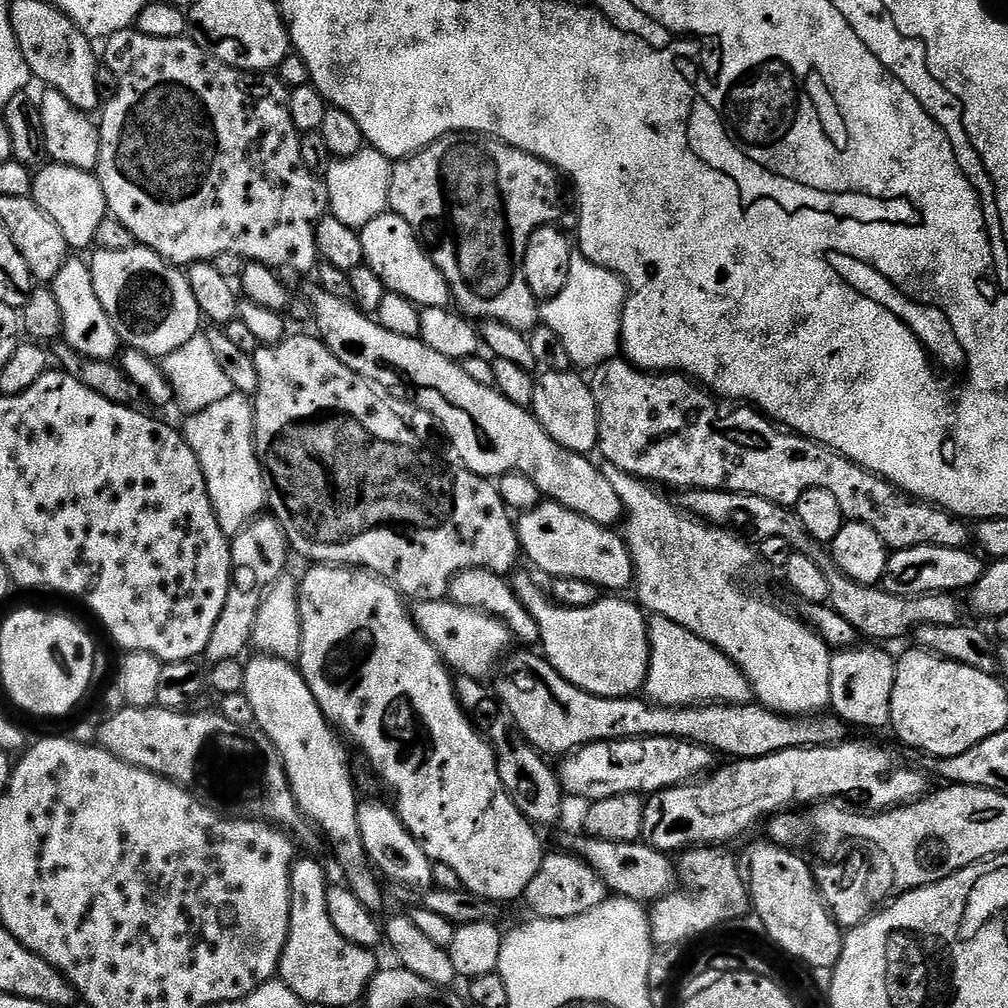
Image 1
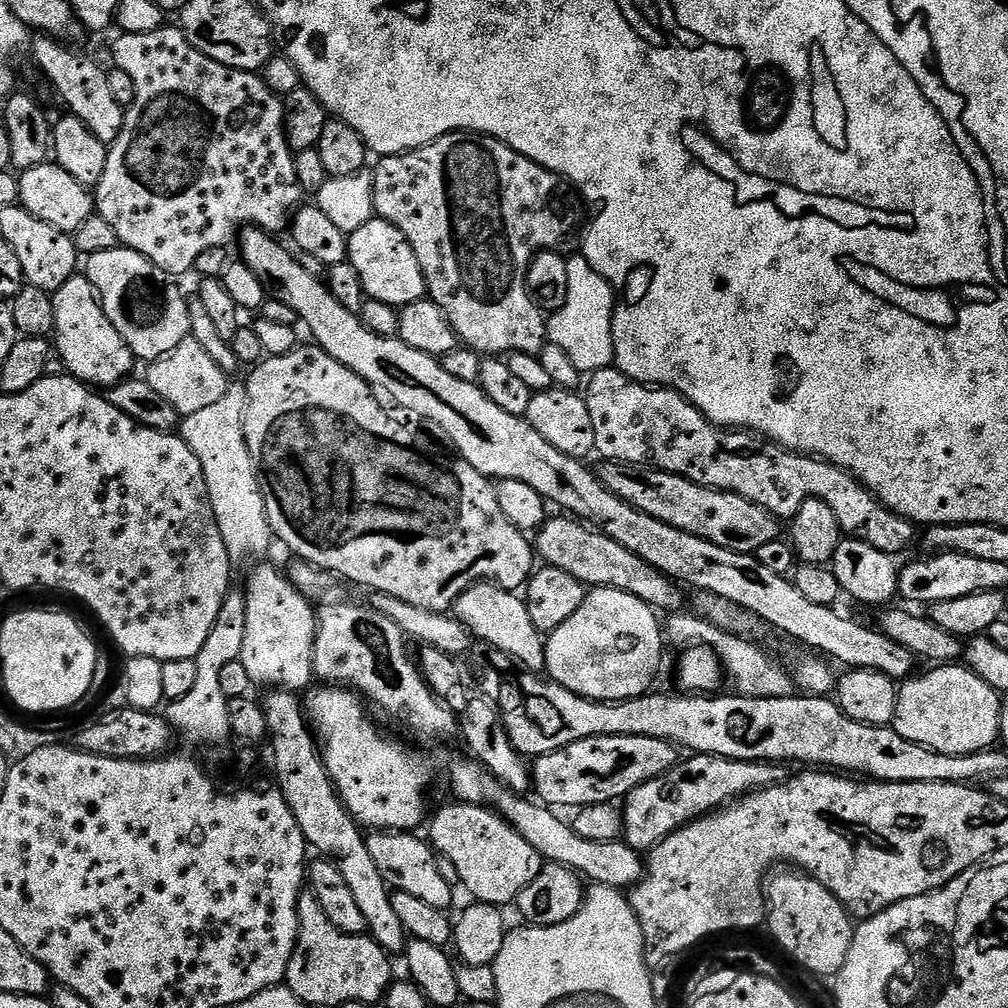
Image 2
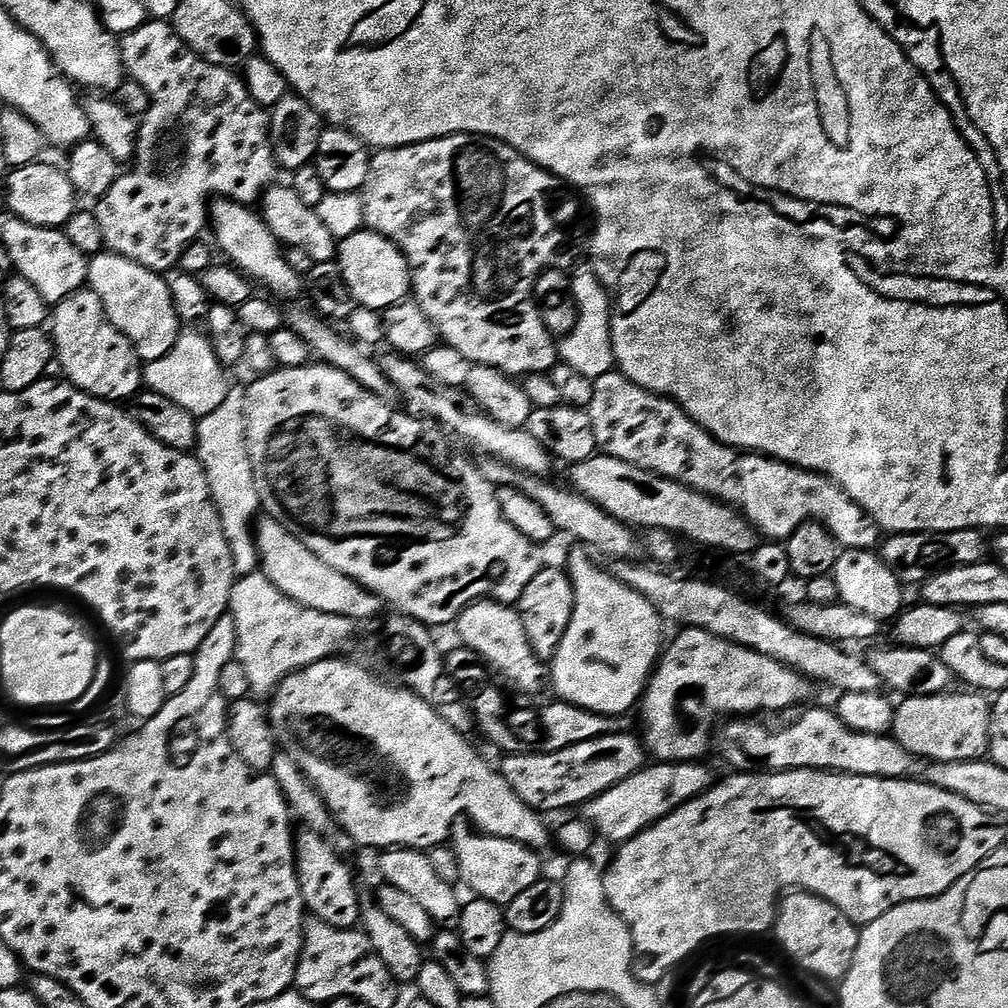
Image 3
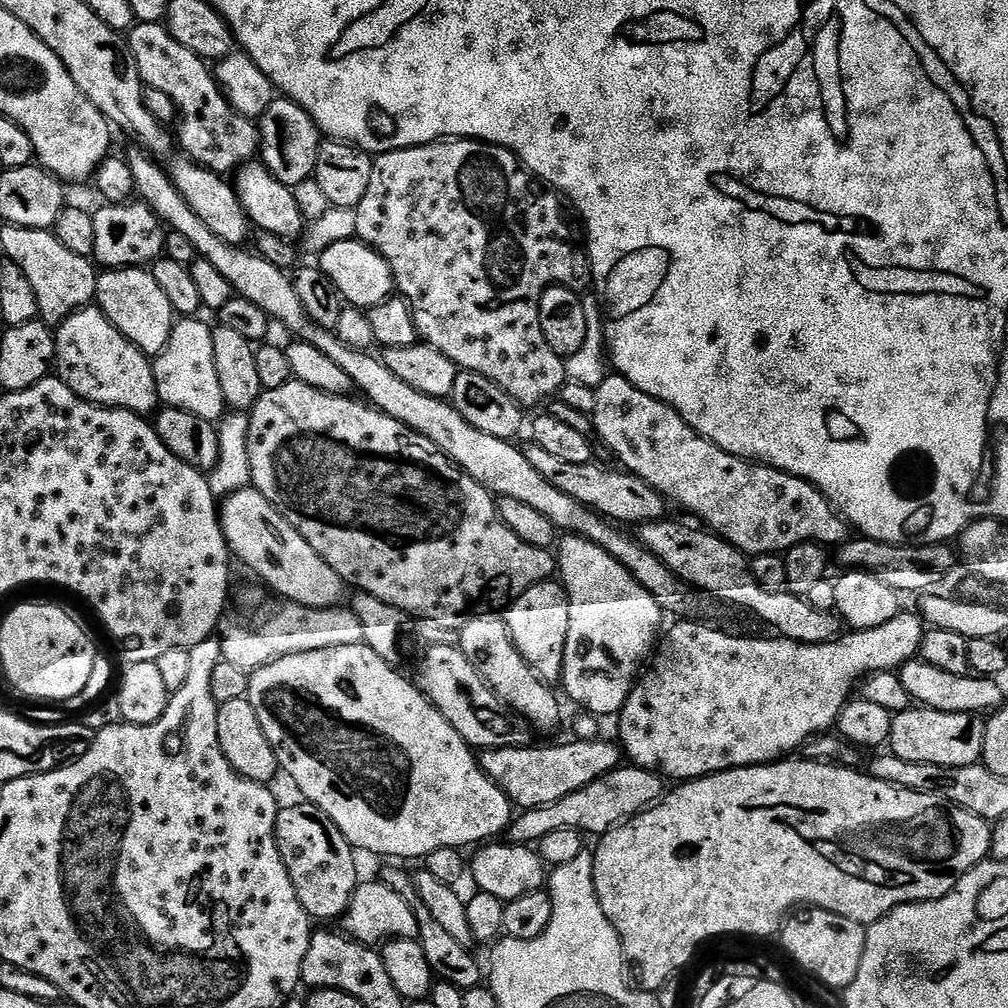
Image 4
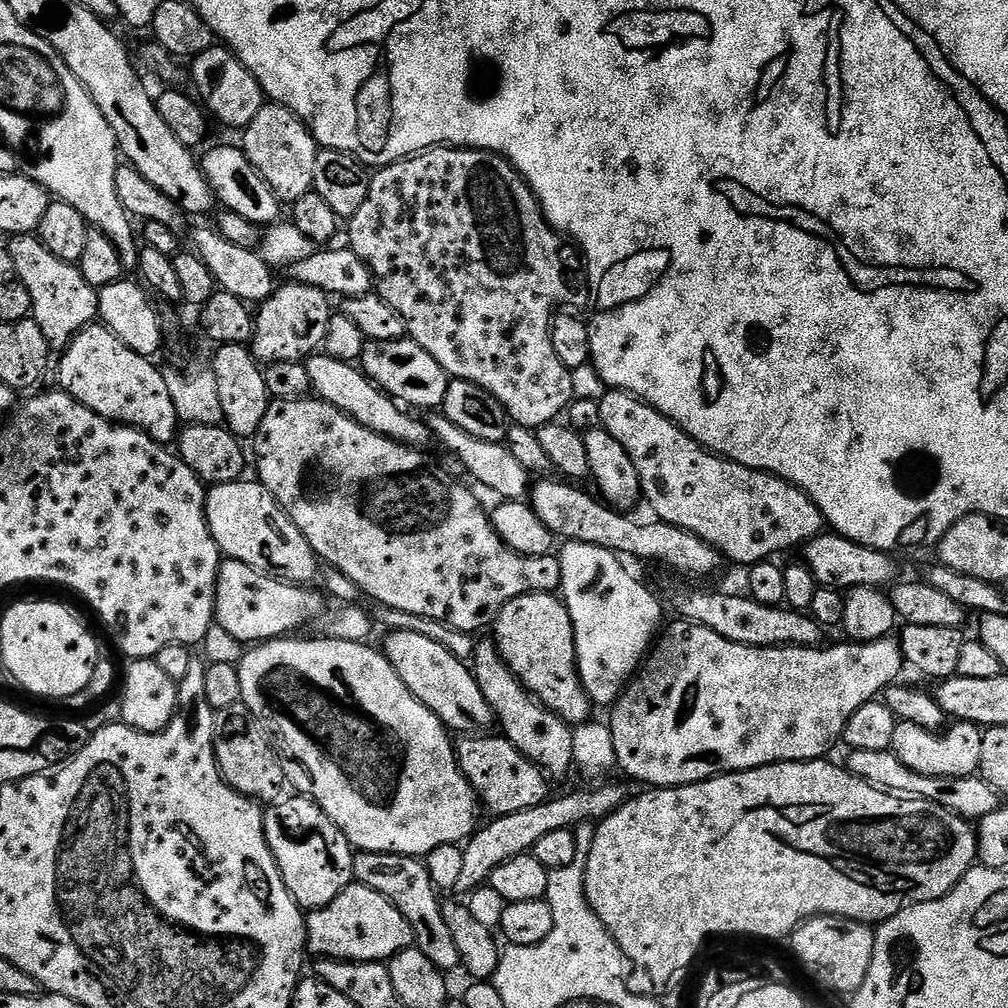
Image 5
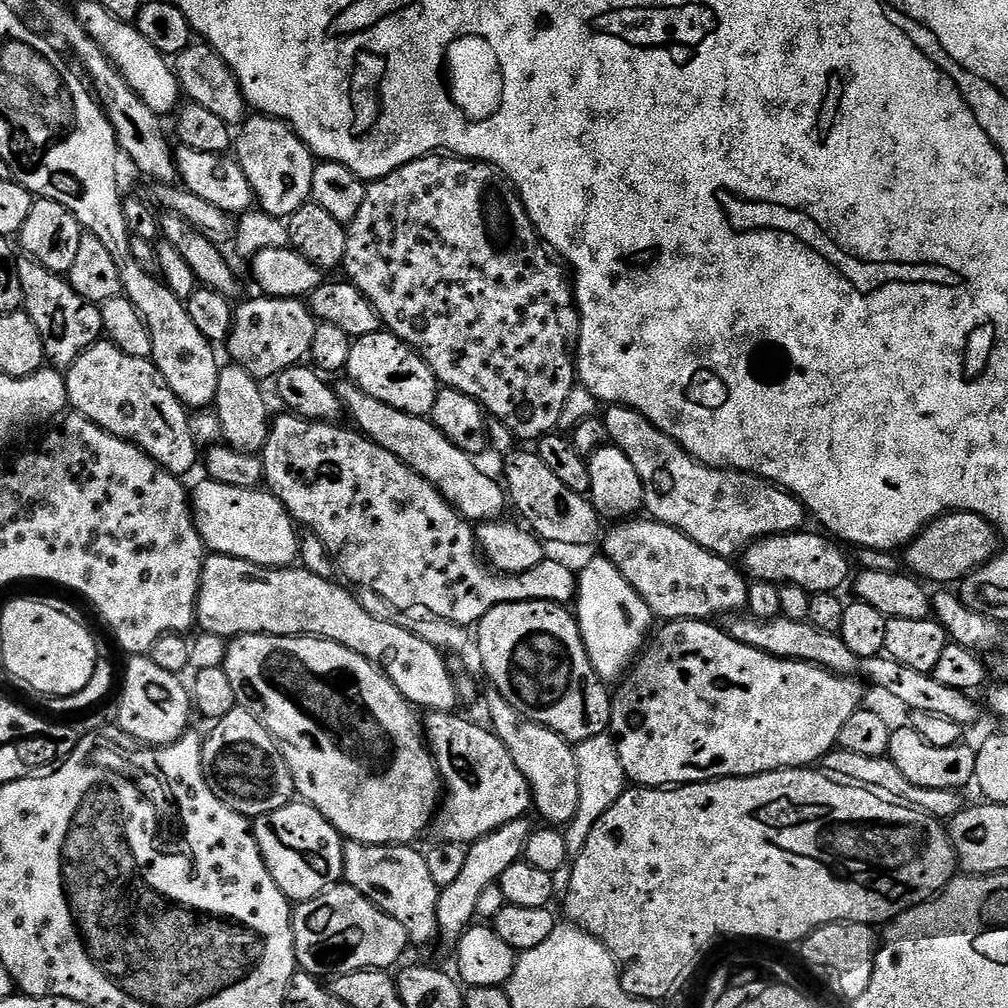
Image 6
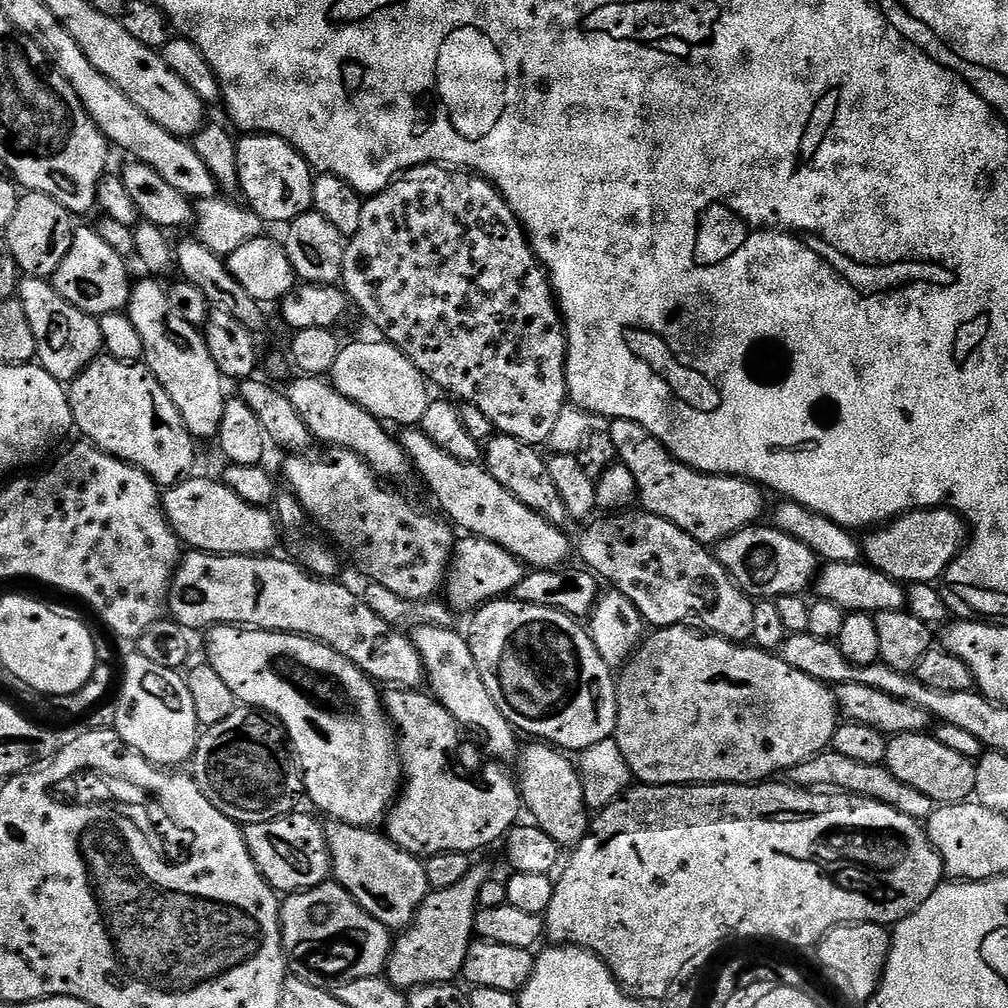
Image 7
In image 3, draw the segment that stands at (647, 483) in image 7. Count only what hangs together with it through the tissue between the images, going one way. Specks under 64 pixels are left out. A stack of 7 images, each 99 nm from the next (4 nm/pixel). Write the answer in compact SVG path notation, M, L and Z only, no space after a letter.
M613 370L602 374L592 382L594 398L590 398L590 406L586 410L590 418L590 426L594 426L596 447L607 456L632 463L644 471L650 471L687 488L698 490L702 494L712 496L736 509L765 541L786 542L798 530L798 526L813 522L823 524L841 549L873 551L881 543L882 530L848 495L827 476L819 472L807 472L804 468L795 468L792 464L784 464L773 460L770 456L762 456L755 452L746 452L732 448L715 440L705 428L698 426L688 415L666 396L656 396L642 386L630 382L623 372Z

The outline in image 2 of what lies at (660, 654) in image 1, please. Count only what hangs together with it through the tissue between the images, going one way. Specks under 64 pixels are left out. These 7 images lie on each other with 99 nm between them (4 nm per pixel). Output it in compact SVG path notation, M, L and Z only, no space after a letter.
M687 611L672 614L666 620L666 636L680 647L680 650L710 646L716 651L721 665L726 673L727 679L736 683L735 691L741 696L753 696L754 698L786 698L793 695L794 680L788 676L759 648L740 636L735 636L735 631L725 630L712 623L703 615L690 616Z

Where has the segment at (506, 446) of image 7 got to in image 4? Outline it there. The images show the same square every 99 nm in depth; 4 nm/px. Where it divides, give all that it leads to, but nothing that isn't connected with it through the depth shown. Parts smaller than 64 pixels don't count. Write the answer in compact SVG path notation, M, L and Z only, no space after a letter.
M670 518L651 520L639 525L638 539L646 550L650 550L650 554L654 554L654 558L664 563L666 570L673 572L689 588L701 593L709 592L728 604L737 604L738 607L753 612L762 623L769 624L776 631L773 633L785 640L799 644L831 644L841 635L842 621L839 616L814 610L807 598L795 596L787 590L766 590L766 586L754 578L749 557L715 532L695 527L679 524Z

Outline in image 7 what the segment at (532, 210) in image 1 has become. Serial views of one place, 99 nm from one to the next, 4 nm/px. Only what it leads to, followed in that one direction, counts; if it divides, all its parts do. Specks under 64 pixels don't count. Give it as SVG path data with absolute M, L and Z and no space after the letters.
M420 164L416 168L409 168L407 172L401 172L387 188L365 199L362 206L362 226L358 226L358 234L354 234L346 243L346 258L342 262L340 279L349 301L355 307L356 304L360 307L361 314L381 332L377 333L387 343L402 350L402 354L406 354L406 358L414 362L425 380L435 387L437 384L444 391L441 393L470 406L478 406L478 410L482 410L486 418L490 418L497 433L513 436L527 444L547 445L550 430L554 430L558 414L562 414L565 404L569 403L566 382L568 335L564 329L560 305L552 291L552 281L528 243L528 234L520 225L519 218L514 210L510 210L502 193L489 180L467 170L457 170L443 164Z

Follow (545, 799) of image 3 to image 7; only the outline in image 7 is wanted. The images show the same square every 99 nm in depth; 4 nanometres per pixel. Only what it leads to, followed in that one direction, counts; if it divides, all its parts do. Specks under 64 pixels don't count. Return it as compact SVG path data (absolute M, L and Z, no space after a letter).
M396 688L385 691L382 699L384 711L398 737L402 769L402 791L386 817L386 832L390 839L402 850L421 858L447 852L476 854L479 848L488 848L495 840L496 843L503 841L522 816L522 797L517 781L513 777L511 780L496 762L488 762L477 776L472 772L464 772L463 766L456 761L461 725L448 713L446 706L439 704L436 697L427 691Z

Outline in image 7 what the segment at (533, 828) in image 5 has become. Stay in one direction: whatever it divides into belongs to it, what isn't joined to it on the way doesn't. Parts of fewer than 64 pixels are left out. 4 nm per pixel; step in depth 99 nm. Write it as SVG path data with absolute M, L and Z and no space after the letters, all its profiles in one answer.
M476 862L462 882L429 891L411 924L395 937L388 956L386 979L395 988L415 990L428 984L451 984L463 973L468 948L474 943L480 891L489 878L487 866Z

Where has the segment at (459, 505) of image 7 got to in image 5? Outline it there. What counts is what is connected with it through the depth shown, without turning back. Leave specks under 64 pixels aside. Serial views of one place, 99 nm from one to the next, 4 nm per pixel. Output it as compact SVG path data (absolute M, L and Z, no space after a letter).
M313 354L308 357L306 363L308 377L312 383L311 391L319 399L326 401L327 404L333 404L337 410L354 418L354 422L366 426L366 430L388 436L399 444L409 444L411 448L418 449L423 449L424 443L433 439L427 423L415 420L412 417L415 415L411 411L405 410L392 397L386 395L355 363L339 360L327 354Z

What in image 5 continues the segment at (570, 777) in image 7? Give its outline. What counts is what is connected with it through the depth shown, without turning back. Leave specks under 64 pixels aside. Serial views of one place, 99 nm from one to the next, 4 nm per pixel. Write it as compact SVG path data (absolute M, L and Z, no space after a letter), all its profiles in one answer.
M477 639L470 659L472 676L482 690L482 698L490 702L496 723L505 740L509 740L530 762L534 762L549 777L564 776L572 772L574 749L572 743L573 725L568 724L557 712L545 708L520 684L520 680L504 665L495 639Z

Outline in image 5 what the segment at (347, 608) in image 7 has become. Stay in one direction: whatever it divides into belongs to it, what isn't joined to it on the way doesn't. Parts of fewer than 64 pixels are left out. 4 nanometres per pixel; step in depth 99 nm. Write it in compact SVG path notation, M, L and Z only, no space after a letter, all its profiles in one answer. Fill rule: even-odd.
M225 559L220 565L218 578L216 579L216 614L214 624L221 627L222 630L226 630L232 638L239 640L241 645L244 646L252 646L265 640L278 640L287 637L289 634L299 633L296 632L299 628L304 628L307 624L314 623L320 615L319 620L325 615L325 597L319 591L316 593L314 589L315 587L312 586L288 584L284 580L276 580L265 572L259 572L250 566L246 566L246 562ZM392 630L387 634L389 636L382 645L384 657L388 659L390 666L394 666L398 678L406 682L410 694L414 694L414 698L418 698L422 706L429 708L443 722L445 728L456 734L488 734L497 727L494 710L490 710L490 702L482 698L482 690L472 676L472 669L463 659L455 657L446 646L440 645L426 634L401 630Z

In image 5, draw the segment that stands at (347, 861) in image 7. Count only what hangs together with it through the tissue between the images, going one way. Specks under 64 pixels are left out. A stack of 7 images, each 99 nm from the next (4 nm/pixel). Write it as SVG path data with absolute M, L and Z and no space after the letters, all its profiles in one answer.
M360 852L353 859L352 871L355 883L370 886L370 890L378 890L378 894L382 894L387 900L394 902L398 910L402 910L406 922L410 922L414 930L415 947L420 948L436 968L445 974L451 974L455 968L461 967L458 946L446 927L446 918L442 918L441 893L434 882L430 882L430 874L423 859L393 852Z

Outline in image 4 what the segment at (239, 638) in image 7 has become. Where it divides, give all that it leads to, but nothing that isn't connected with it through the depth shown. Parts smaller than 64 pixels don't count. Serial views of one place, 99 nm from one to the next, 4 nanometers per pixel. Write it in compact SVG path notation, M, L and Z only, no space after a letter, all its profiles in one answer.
M364 643L311 650L310 653L290 654L253 671L248 677L246 699L250 702L250 706L254 706L254 714L258 714L258 722L262 722L266 738L270 738L270 746L274 746L283 775L288 775L296 783L297 790L304 795L301 797L307 803L313 804L320 813L334 822L334 826L338 826L338 830L347 838L353 849L361 853L373 852L376 856L397 856L400 860L419 861L425 856L434 854L434 850L443 848L468 850L471 844L480 846L503 837L511 828L514 819L512 801L480 769L477 753L469 748L467 742L458 734L458 730L454 730L454 726L450 726L450 722L442 718L440 711L424 697L424 693L409 677L408 681L396 671L393 665L382 662L382 658L378 658L378 654L374 654L374 650L370 650Z

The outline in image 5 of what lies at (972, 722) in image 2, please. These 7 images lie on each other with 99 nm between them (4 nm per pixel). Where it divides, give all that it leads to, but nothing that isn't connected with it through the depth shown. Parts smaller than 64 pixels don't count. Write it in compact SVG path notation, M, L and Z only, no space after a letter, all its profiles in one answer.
M901 720L894 730L894 742L890 750L896 755L898 762L902 762L902 766L910 766L910 770L923 776L962 778L979 773L983 737L984 732L975 724L956 722L939 732L931 732L922 730L922 726L914 726L914 722Z

